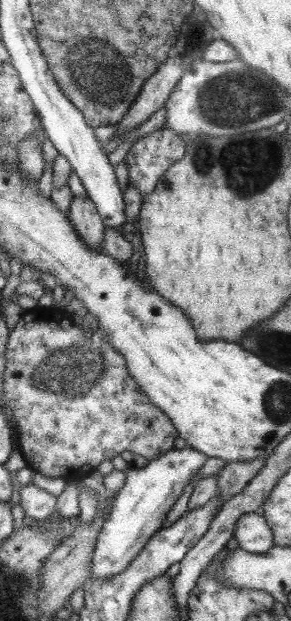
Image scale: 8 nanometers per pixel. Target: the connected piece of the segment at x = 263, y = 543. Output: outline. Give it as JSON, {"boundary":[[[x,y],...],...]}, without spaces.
{"boundary":[[[255,512],[239,516],[233,524],[232,538],[239,549],[249,553],[263,553],[272,545],[272,530],[264,517]]]}

